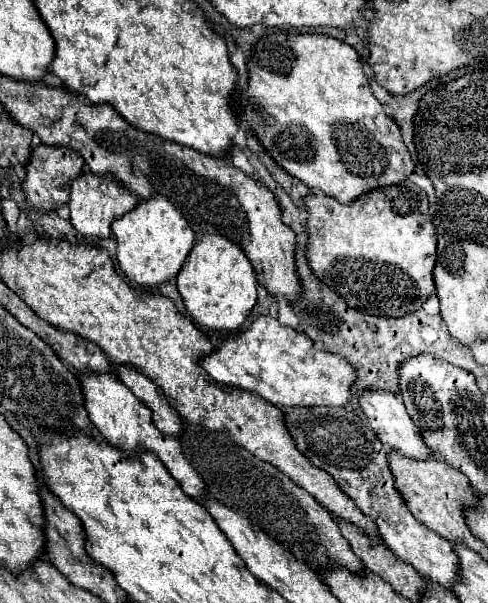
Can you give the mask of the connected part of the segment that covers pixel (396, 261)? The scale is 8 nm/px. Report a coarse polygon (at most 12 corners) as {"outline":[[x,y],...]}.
{"outline":[[409,179],[311,193],[307,263],[349,307],[435,293],[437,233]]}

